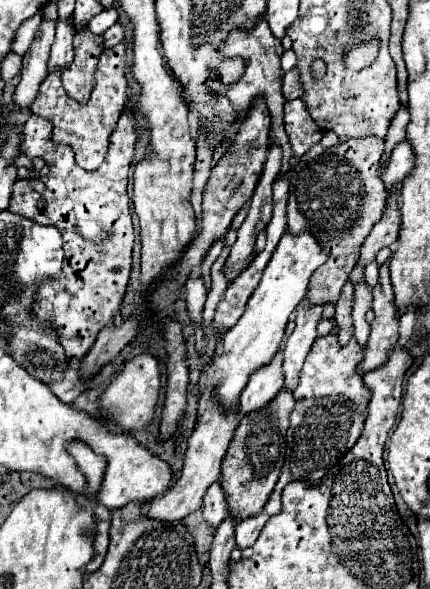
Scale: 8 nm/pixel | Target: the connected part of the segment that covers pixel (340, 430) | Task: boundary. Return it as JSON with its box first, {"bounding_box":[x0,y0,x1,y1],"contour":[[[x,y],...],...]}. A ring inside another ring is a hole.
{"bounding_box":[235,334,371,550],"contour":[[[333,334],[315,340],[299,372],[299,384],[293,390],[297,404],[291,414],[291,426],[287,430],[287,458],[281,478],[275,484],[267,506],[263,506],[263,510],[255,514],[255,518],[245,518],[237,524],[235,540],[241,550],[253,546],[263,524],[273,514],[279,514],[281,492],[289,482],[321,482],[321,478],[327,476],[327,470],[337,466],[339,458],[343,458],[343,454],[347,454],[347,450],[351,450],[351,446],[355,446],[355,442],[359,440],[359,434],[367,420],[367,404],[371,400],[363,376],[357,372],[359,362],[363,362],[363,350],[355,338],[351,338],[347,346],[339,346],[337,336]]]}

